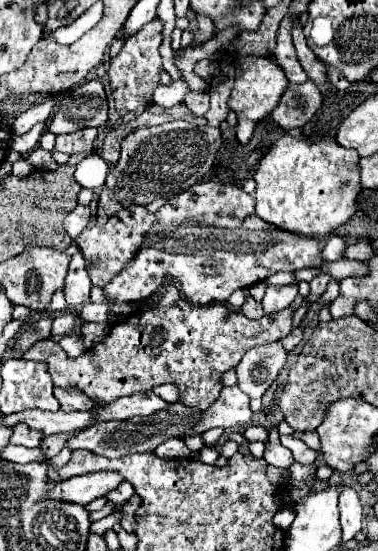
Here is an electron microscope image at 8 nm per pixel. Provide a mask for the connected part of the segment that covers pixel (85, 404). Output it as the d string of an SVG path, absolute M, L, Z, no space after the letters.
M53 388L55 398L61 404L63 412L73 412L73 410L91 410L91 400L77 388Z

